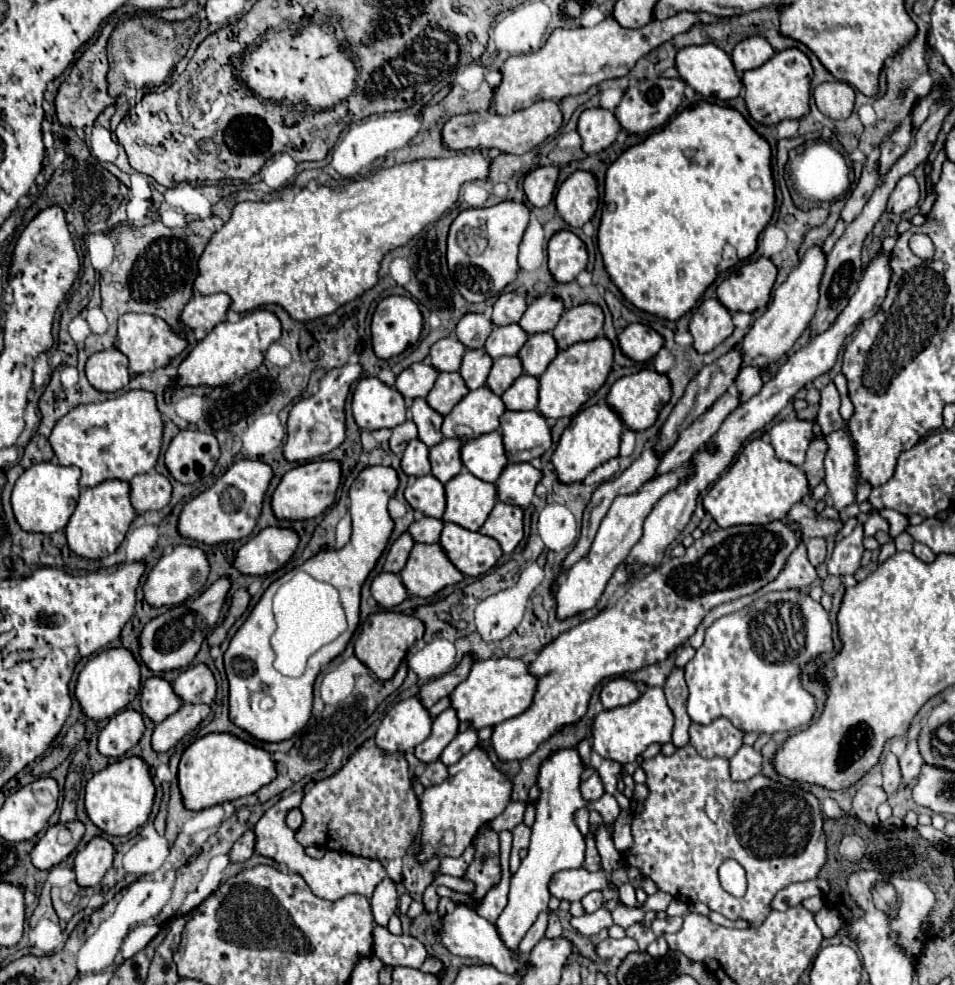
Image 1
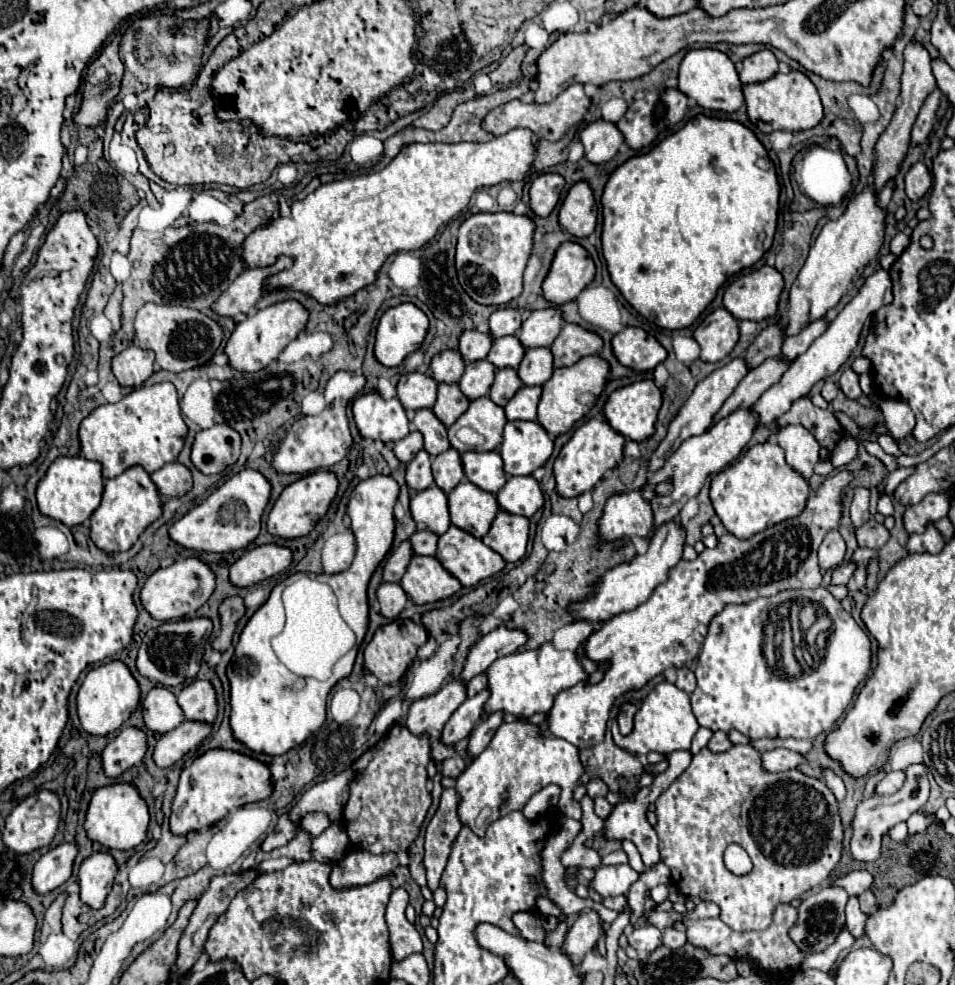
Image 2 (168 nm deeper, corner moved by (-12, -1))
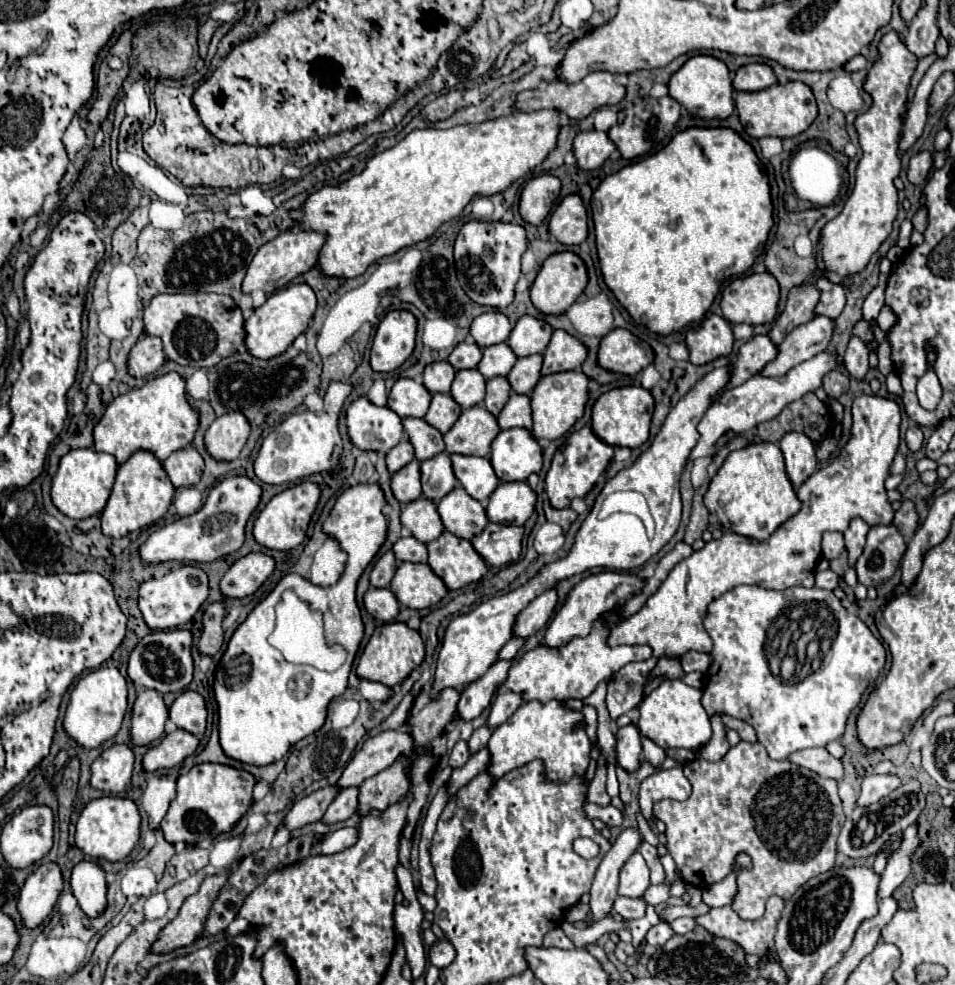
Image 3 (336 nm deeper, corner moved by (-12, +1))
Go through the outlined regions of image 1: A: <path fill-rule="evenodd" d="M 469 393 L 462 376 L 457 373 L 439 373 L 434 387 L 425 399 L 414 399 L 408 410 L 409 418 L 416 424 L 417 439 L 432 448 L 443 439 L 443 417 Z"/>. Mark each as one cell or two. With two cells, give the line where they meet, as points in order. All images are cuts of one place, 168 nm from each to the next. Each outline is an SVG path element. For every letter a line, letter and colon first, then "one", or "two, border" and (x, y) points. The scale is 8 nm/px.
A: two, border (425, 399), (433, 408), (442, 417)

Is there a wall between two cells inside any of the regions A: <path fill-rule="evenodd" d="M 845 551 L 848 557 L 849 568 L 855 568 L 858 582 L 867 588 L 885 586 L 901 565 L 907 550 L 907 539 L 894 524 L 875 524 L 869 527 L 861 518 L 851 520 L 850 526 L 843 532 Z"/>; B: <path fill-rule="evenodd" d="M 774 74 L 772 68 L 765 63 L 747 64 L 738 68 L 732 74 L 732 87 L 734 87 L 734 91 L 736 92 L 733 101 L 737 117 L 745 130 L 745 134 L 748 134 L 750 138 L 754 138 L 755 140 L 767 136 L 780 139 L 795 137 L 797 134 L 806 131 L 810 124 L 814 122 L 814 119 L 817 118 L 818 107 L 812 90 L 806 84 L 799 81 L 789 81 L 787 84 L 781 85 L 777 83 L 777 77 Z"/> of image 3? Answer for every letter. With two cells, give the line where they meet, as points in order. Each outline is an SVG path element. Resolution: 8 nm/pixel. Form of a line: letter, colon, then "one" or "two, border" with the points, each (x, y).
A: two, border (869, 527), (861, 553), (855, 561), (855, 567)
B: two, border (777, 83), (757, 91), (736, 92)

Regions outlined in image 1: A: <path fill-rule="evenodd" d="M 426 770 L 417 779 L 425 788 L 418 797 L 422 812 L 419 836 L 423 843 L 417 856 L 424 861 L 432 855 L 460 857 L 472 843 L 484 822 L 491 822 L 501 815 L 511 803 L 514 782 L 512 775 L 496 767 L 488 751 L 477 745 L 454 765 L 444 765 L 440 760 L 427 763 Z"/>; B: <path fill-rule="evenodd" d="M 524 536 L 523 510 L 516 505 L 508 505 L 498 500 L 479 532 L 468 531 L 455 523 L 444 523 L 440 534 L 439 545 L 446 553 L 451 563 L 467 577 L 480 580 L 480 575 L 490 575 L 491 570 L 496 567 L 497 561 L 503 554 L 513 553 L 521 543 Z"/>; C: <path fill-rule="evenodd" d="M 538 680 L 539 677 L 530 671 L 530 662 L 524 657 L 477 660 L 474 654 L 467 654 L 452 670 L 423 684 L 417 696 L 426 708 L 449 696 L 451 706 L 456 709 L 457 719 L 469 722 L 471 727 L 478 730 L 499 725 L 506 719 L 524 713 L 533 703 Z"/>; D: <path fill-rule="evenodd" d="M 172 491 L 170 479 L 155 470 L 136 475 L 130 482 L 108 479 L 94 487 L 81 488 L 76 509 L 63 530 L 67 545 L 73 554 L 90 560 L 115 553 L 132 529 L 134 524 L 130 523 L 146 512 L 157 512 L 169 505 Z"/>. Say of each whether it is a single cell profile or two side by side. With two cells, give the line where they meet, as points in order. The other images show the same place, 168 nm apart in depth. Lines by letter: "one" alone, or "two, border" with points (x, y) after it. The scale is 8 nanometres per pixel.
A: two, border (448, 766), (446, 778), (438, 784), (425, 788)
B: two, border (479, 532), (491, 536), (498, 543), (503, 553)
C: two, border (477, 660), (471, 666), (468, 674), (449, 695)
D: two, border (129, 482), (129, 499), (139, 515)

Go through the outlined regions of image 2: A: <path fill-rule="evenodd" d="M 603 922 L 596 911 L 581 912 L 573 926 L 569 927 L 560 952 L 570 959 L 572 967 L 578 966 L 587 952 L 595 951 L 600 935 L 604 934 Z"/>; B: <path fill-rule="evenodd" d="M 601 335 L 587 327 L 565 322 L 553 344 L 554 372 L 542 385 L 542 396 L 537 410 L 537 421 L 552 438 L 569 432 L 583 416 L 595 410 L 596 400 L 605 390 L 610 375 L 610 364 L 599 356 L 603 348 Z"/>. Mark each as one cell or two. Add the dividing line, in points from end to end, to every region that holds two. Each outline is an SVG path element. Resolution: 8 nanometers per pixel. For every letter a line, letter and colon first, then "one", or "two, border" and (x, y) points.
A: one
B: two, border (598, 354), (584, 355), (570, 365), (555, 368)

